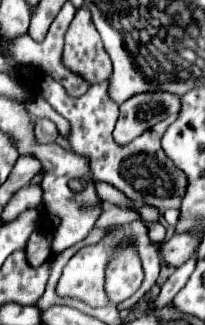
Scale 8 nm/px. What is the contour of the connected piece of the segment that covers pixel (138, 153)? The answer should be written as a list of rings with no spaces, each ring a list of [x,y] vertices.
[[[41,76],[35,84],[35,94],[39,94],[61,114],[71,122],[71,136],[69,144],[71,150],[81,150],[83,154],[89,154],[89,160],[93,162],[93,178],[97,182],[107,182],[121,190],[127,198],[135,200],[137,204],[153,206],[159,210],[165,208],[181,208],[181,200],[187,190],[187,176],[183,170],[179,170],[171,158],[161,148],[161,138],[171,124],[171,120],[159,122],[127,146],[121,146],[113,140],[113,128],[119,118],[119,106],[109,98],[109,80],[103,80],[99,84],[93,84],[87,94],[73,98],[65,92],[65,88],[53,80],[51,76]]]

